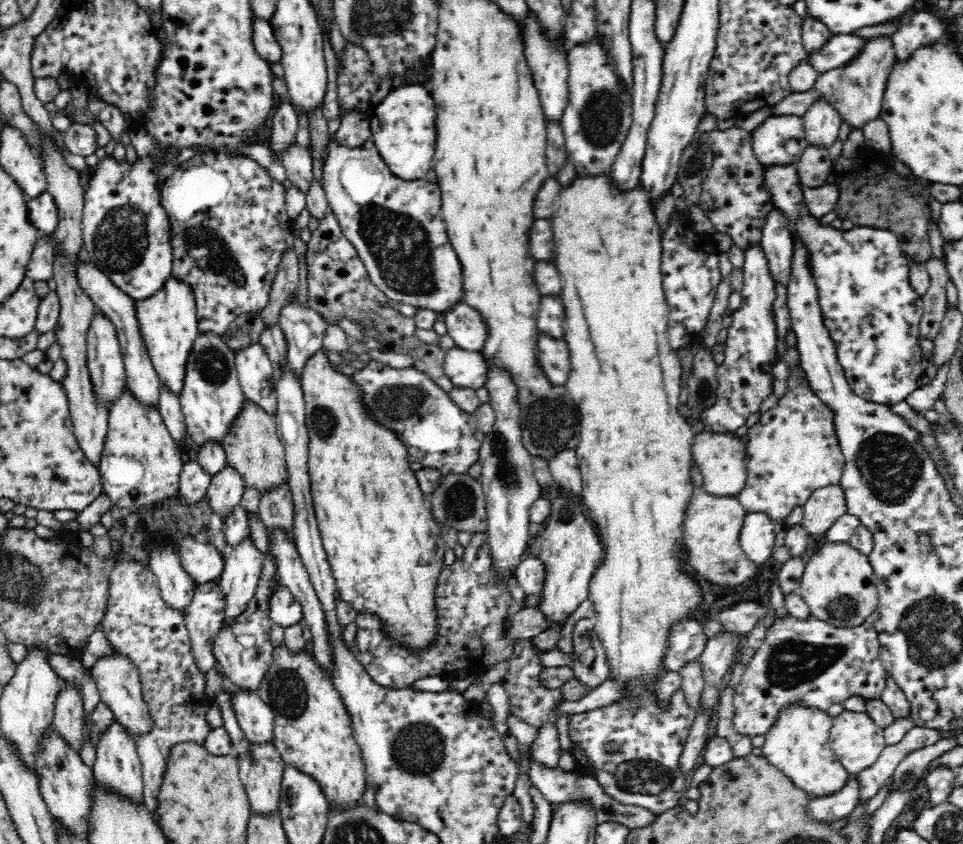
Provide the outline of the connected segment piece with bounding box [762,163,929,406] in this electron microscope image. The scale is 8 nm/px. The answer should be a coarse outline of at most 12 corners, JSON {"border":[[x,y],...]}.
{"border":[[796,163],[764,189],[808,251],[850,388],[894,406],[929,362],[897,235],[823,225]]}

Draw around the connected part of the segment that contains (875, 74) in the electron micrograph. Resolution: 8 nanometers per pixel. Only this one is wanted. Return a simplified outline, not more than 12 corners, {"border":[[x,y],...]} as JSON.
{"border":[[891,37],[818,73],[773,114],[801,117],[824,99],[850,130],[881,116],[895,63]]}

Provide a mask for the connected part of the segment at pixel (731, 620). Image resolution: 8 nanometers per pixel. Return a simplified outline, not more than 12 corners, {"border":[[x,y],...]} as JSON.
{"border":[[738,603],[717,620],[726,630],[747,634],[765,617],[766,606]]}

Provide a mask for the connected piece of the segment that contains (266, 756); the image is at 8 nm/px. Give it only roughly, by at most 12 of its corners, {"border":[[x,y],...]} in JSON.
{"border":[[253,744],[239,775],[252,816],[277,813],[284,764],[273,744]]}

